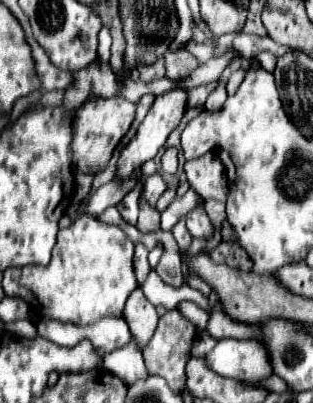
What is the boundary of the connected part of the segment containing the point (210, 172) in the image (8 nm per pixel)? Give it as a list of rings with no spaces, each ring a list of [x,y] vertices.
[[[203,154],[203,158],[187,160],[185,174],[191,188],[197,190],[205,200],[227,200],[227,174],[217,154]]]

